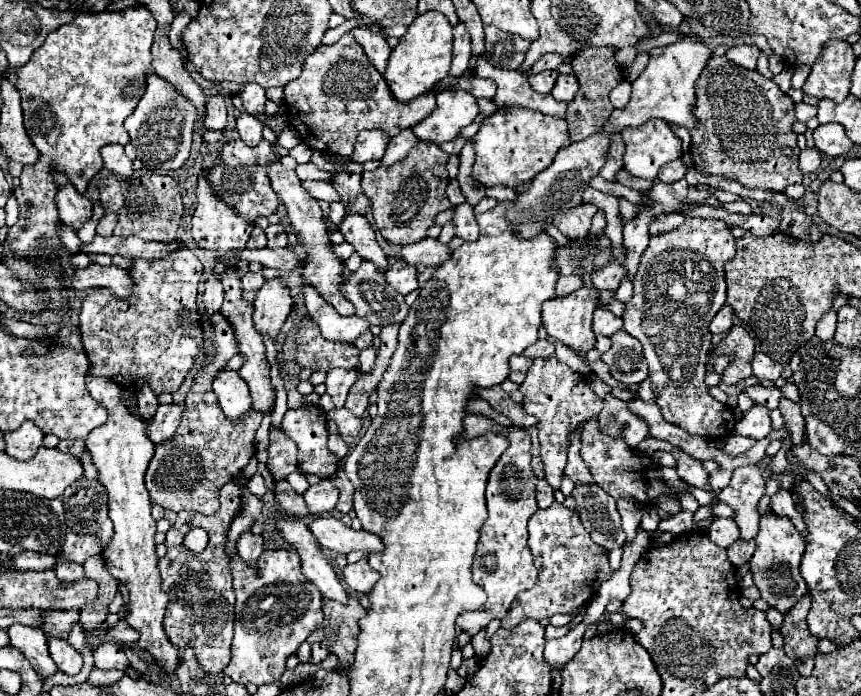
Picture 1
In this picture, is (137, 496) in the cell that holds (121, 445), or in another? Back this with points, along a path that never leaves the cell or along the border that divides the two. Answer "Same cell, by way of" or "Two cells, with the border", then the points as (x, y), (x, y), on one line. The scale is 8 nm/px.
Same cell, by way of (136, 496)

